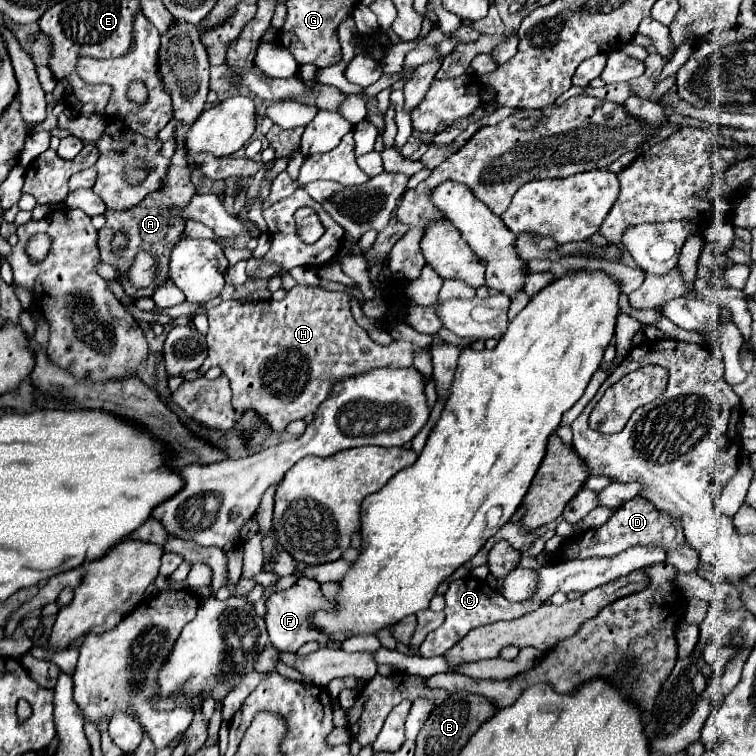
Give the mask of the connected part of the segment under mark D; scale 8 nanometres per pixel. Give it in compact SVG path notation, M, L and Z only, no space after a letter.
M635 496L633 500L617 508L613 516L599 528L591 528L591 530L565 538L561 548L557 550L557 560L565 562L565 560L577 560L577 558L581 560L583 558L613 558L631 546L655 546L667 552L665 562L675 566L679 572L695 572L699 566L699 554L695 552L695 548L687 544L685 536L677 538L675 530L677 526L665 514L659 514L651 502Z

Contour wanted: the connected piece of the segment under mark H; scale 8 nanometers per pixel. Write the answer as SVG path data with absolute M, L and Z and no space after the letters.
M303 284L293 286L281 302L259 300L241 304L239 300L227 300L221 302L219 306L209 308L207 316L209 316L207 332L209 354L201 370L205 372L205 366L219 366L231 382L233 408L239 414L243 414L245 410L253 410L273 430L285 430L289 422L305 418L307 414L315 414L319 404L331 394L333 386L339 380L381 366L393 368L411 366L413 352L419 350L419 346L411 342L391 342L387 346L375 344L369 338L369 334L361 326L357 326L351 314L349 296L345 292L327 292L323 288L311 288Z

